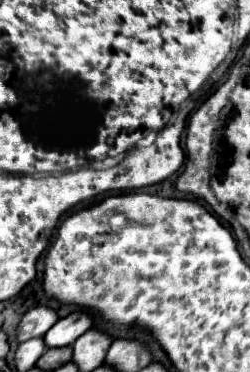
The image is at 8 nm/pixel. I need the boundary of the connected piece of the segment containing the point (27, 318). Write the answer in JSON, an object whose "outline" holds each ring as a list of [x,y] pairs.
{"outline":[[[37,306],[37,308],[29,310],[27,314],[23,314],[23,318],[17,326],[17,342],[25,342],[29,338],[43,336],[55,322],[57,322],[57,314],[55,314],[55,310],[51,310],[47,306]]]}

